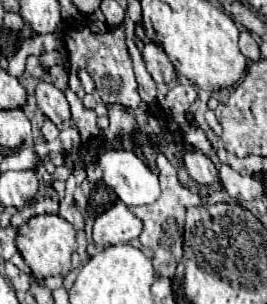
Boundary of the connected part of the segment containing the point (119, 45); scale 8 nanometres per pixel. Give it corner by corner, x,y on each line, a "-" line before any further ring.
121,26
100,34
91,33
87,27
83,27
83,29
69,27
63,35
63,41
65,41
65,47
67,47
69,57
71,57
71,69
69,71
77,73
79,69
87,69
89,75
93,77
97,93
105,105
109,105
109,98
110,104
125,105
129,109
135,109
142,102
138,93
138,83
132,60
126,46
125,34

